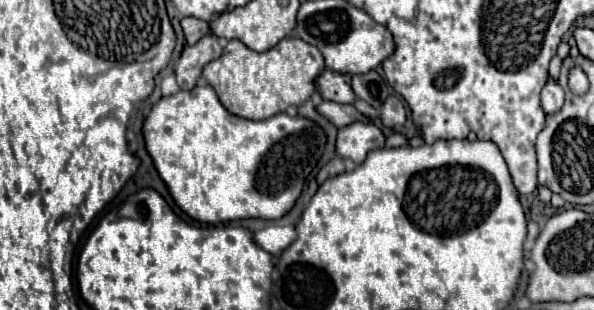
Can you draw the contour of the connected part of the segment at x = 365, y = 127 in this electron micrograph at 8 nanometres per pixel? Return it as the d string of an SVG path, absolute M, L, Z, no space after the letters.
M357 121L339 129L337 135L337 155L353 159L355 163L363 163L369 151L381 149L383 145L385 145L385 135L375 123Z

